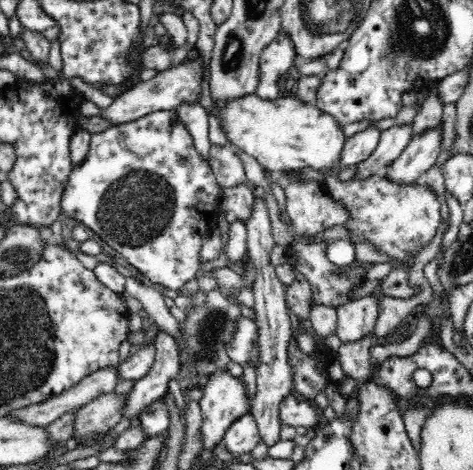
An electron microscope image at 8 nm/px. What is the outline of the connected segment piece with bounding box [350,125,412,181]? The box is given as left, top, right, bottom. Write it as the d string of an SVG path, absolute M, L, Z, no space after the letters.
M411 125L396 126L380 133L379 142L370 156L356 164L350 181L363 181L374 175L382 175L384 168L394 162L408 146L412 138Z

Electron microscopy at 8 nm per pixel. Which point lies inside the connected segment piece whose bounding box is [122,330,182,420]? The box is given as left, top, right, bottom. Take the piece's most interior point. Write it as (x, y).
(167, 363)

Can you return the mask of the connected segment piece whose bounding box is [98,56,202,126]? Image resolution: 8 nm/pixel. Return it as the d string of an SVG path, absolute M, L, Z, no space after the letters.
M202 60L188 61L178 67L159 71L157 75L145 82L136 83L131 89L118 95L110 106L100 109L100 116L110 122L110 126L126 124L147 114L159 110L172 110L184 102L196 102L200 98L200 82L202 82Z

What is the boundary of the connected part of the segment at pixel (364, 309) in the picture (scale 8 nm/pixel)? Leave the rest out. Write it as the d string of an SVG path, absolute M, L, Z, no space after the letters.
M372 295L336 306L336 330L340 341L357 342L373 332L378 302Z

